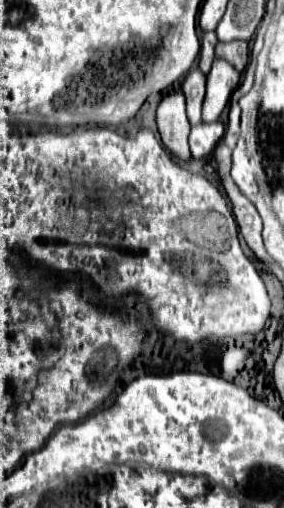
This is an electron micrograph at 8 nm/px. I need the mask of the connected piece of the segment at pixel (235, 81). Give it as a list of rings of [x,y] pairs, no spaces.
[[[215,60],[207,74],[207,94],[203,102],[203,122],[211,124],[219,120],[223,108],[229,104],[233,90],[239,86],[239,72],[225,60]]]

